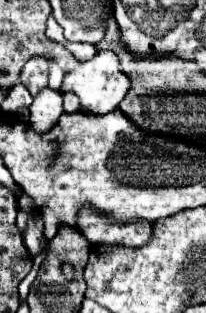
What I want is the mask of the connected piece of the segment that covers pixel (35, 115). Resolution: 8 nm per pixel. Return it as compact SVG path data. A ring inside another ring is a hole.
M44 88L30 104L30 126L36 132L48 130L62 114L62 92Z

